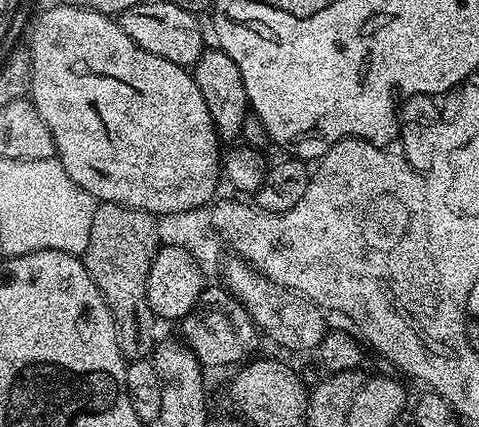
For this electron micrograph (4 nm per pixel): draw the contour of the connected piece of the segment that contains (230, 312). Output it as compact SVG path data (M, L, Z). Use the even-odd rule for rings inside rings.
M213 284L201 292L199 302L185 316L179 328L183 332L182 339L191 349L200 364L209 366L232 366L248 359L257 346L259 329L251 318L248 310L229 293L228 289Z

